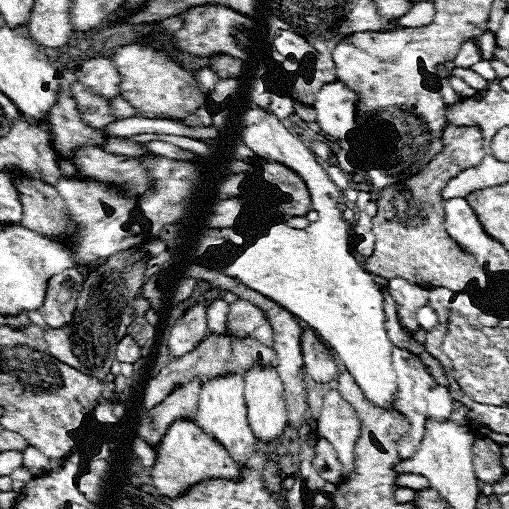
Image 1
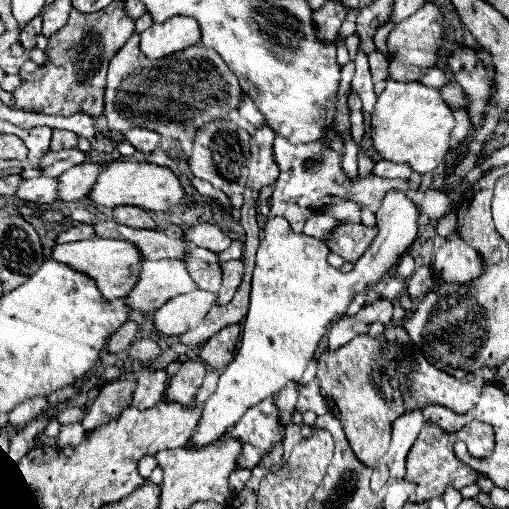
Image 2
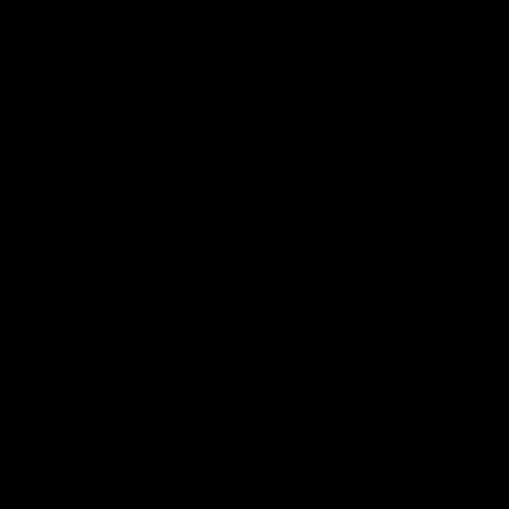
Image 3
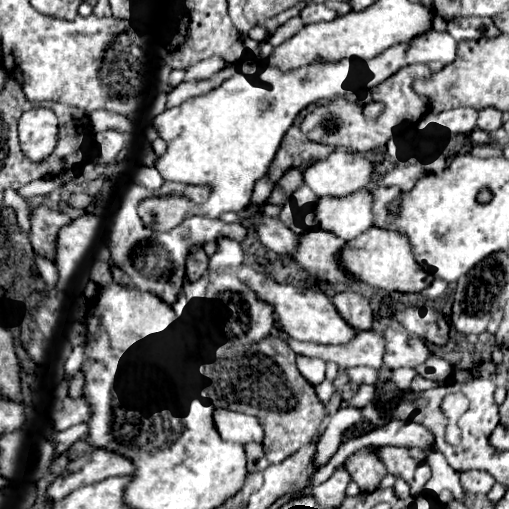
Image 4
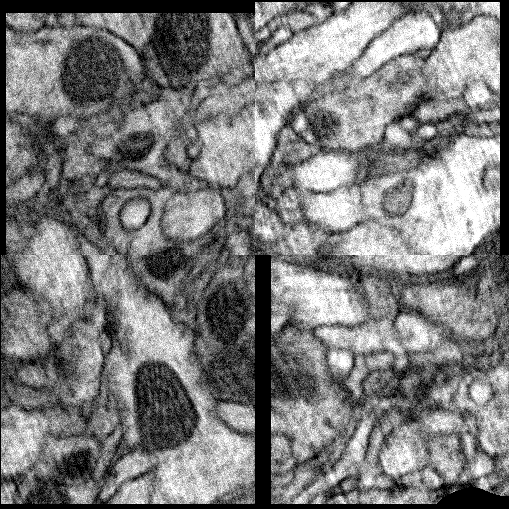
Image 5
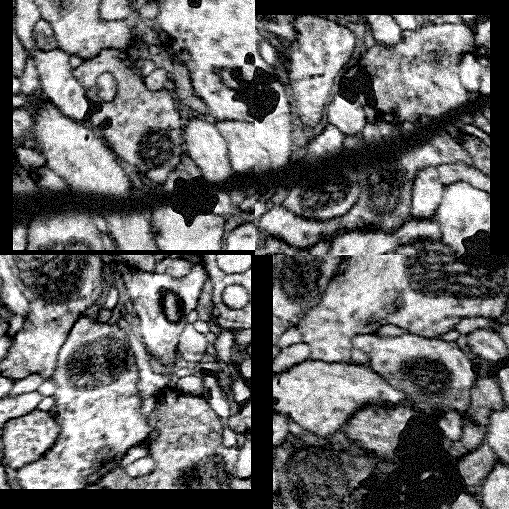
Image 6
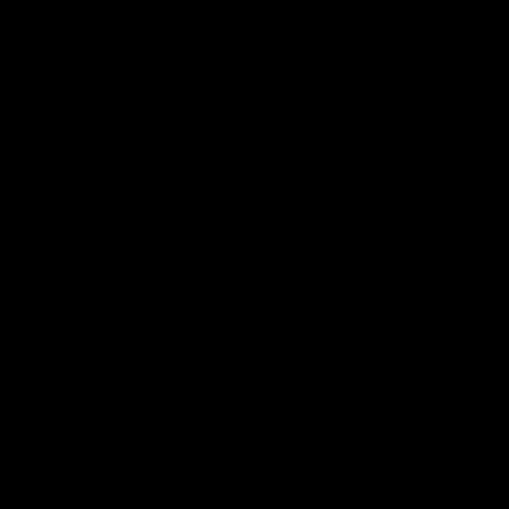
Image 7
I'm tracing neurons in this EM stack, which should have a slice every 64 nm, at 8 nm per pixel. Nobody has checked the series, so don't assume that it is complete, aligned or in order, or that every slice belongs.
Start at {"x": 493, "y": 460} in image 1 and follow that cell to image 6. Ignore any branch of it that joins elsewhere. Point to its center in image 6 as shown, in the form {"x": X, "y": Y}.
{"x": 20, "y": 122}

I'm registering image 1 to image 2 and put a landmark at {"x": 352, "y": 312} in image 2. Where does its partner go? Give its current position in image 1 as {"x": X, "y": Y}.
{"x": 355, "y": 227}

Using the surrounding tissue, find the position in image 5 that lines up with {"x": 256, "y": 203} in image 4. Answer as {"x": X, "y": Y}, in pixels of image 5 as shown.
{"x": 261, "y": 197}

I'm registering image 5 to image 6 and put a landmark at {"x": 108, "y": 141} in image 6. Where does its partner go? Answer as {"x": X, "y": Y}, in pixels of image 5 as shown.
{"x": 340, "y": 79}

